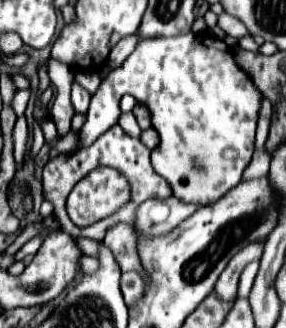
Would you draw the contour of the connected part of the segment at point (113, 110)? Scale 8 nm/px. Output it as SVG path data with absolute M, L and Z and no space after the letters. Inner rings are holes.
M194 32L170 38L140 40L128 60L120 68L112 70L92 96L86 122L80 130L78 148L94 144L98 136L118 123L121 115L120 98L124 94L136 96L136 100L150 111L151 124L160 136L160 144L152 150L152 166L170 184L178 200L196 206L208 206L218 202L228 190L240 184L242 174L254 154L254 134L262 94L254 88L248 74L244 74L244 70L240 70L240 66L234 62L232 50L224 40Z

